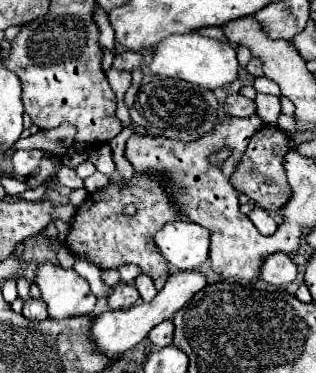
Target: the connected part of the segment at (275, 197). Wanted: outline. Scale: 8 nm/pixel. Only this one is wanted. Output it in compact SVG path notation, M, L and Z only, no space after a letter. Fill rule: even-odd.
M262 127L258 133L252 135L250 149L244 151L240 165L236 171L230 175L232 185L238 191L244 191L256 205L262 209L278 209L284 207L284 203L290 199L290 185L286 179L286 169L284 169L284 155L290 151L290 141L288 135L282 133L278 127Z

